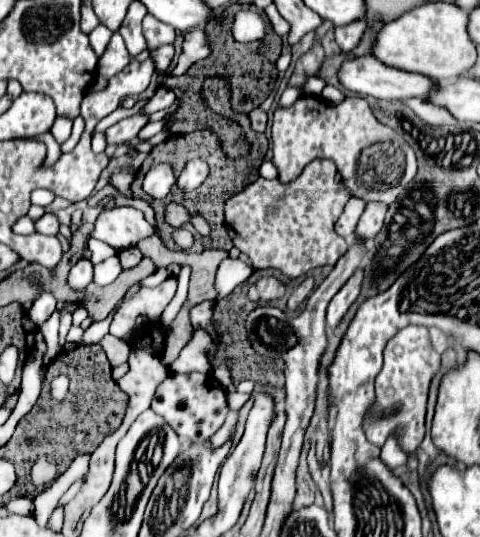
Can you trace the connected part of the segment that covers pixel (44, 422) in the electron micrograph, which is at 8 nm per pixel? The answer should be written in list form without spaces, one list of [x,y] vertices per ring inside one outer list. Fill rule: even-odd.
[[[77,345],[73,351],[61,351],[57,359],[47,367],[47,377],[57,375],[69,377],[71,385],[67,397],[63,401],[55,401],[45,385],[41,397],[37,399],[33,409],[25,415],[29,431],[37,431],[33,433],[33,439],[29,443],[33,445],[29,451],[31,463],[35,463],[39,457],[55,455],[57,459],[55,475],[61,475],[77,455],[93,451],[93,447],[97,447],[97,443],[101,443],[101,439],[115,431],[123,421],[129,397],[111,379],[109,361],[103,357],[99,357],[97,361],[99,351],[101,345]],[[105,421],[113,421],[113,425],[107,425]]]

